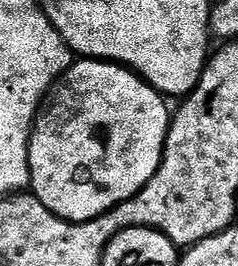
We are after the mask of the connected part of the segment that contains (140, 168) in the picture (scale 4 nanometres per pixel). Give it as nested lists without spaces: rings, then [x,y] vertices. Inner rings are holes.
[[[78,60],[69,66],[65,74],[58,79],[48,98],[48,105],[39,113],[34,120],[34,129],[30,131],[30,185],[34,197],[50,209],[58,218],[65,222],[91,222],[92,219],[106,214],[122,202],[135,198],[145,186],[148,180],[160,168],[162,163],[162,150],[166,146],[166,137],[170,131],[170,119],[172,117],[171,107],[166,107],[167,99],[159,94],[154,87],[146,83],[146,79],[135,74],[133,70],[119,66],[117,62],[103,62],[101,60]]]

